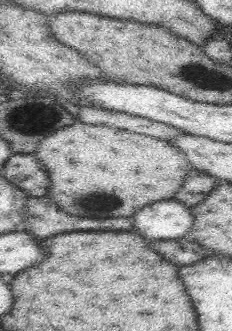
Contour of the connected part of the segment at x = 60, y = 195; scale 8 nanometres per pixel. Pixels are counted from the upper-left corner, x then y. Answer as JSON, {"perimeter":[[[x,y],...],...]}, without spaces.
{"perimeter":[[[77,121],[44,137],[34,157],[48,171],[52,201],[66,213],[84,219],[132,217],[138,211],[134,207],[172,200],[188,170],[193,169],[180,149],[166,140]]]}

